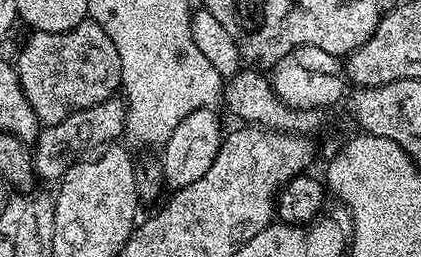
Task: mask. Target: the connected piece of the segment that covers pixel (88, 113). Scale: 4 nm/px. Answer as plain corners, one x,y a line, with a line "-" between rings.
114,96
91,108
83,108
79,112
67,116
67,120
63,120
57,126
42,129
31,146
33,169
36,170
38,179
45,180
52,174
57,176
62,173
63,167
66,165
65,150
69,154
77,154
73,156
85,156
116,143
124,135
126,113
127,103
124,97

